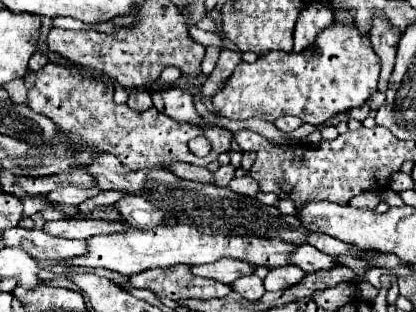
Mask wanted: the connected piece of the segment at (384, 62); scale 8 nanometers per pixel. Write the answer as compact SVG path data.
M375 21L371 33L369 33L371 45L381 59L381 75L379 75L379 91L387 89L389 77L393 73L395 65L395 53L397 53L397 43L399 43L399 33L387 25L387 21Z

